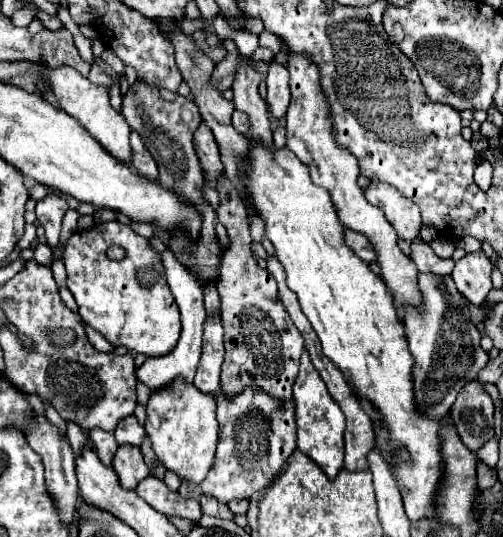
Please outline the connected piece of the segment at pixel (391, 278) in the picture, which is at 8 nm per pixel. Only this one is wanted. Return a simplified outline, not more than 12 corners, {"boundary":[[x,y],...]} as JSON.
{"boundary":[[291,54],[287,148],[347,228],[375,244],[395,306],[419,304],[411,258],[335,142],[319,66]]}

